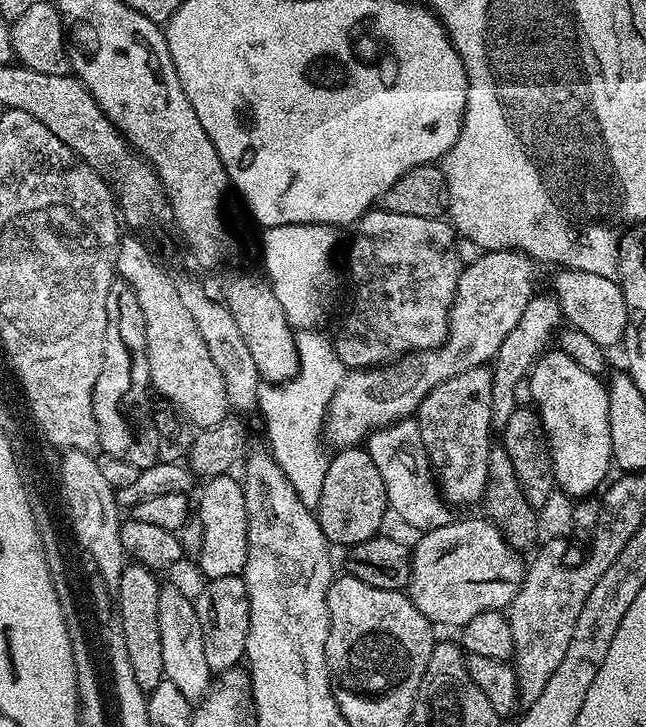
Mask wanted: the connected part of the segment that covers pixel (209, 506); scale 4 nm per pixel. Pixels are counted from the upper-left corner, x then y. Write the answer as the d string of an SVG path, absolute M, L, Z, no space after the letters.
M235 475L214 476L200 492L198 515L202 522L202 550L198 557L205 581L239 576L246 566L248 553L248 515L243 483Z

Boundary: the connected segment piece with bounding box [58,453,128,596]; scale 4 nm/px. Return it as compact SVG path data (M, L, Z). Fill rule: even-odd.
M88 453L72 454L64 466L64 481L58 486L68 514L72 532L79 543L96 559L97 575L106 582L113 596L118 590L119 579L128 557L121 542L122 512L116 498L115 487L99 471L95 457Z

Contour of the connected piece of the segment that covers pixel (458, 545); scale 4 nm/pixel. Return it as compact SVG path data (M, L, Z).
M487 518L481 520L458 520L425 531L420 541L412 548L412 573L408 579L406 594L422 610L422 614L433 625L456 624L463 626L474 618L474 614L498 612L507 609L524 581L526 560L513 548L498 526Z

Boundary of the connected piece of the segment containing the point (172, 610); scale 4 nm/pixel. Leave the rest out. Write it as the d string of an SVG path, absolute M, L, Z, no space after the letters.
M161 587L158 598L158 626L162 630L162 662L164 679L174 682L182 694L193 702L208 695L214 684L214 674L206 666L206 650L202 647L202 626L198 626L196 605L184 592L176 588Z

